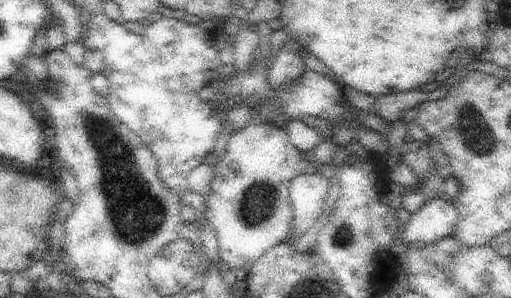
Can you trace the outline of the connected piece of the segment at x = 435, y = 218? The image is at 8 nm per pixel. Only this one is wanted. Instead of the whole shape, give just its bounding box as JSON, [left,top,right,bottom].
[400,197,459,243]

